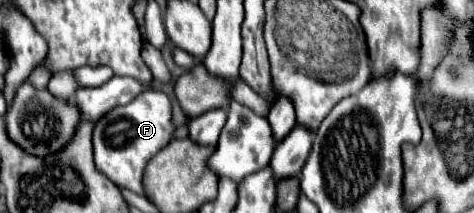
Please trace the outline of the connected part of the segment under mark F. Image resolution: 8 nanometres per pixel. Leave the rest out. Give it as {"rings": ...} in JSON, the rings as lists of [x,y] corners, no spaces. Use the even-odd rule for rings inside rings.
{"rings":[[[146,91],[124,107],[108,111],[94,129],[94,163],[96,167],[118,187],[130,189],[144,195],[144,169],[148,161],[164,149],[174,135],[176,127],[172,123],[172,103],[162,91]]]}

